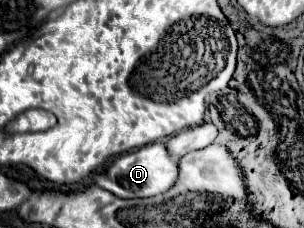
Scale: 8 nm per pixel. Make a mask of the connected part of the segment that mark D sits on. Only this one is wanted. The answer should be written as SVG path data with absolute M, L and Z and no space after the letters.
M154 142L140 150L118 156L102 174L94 174L92 180L96 186L112 192L118 198L148 198L166 192L174 184L176 176L178 176L176 160L170 158L162 142Z

